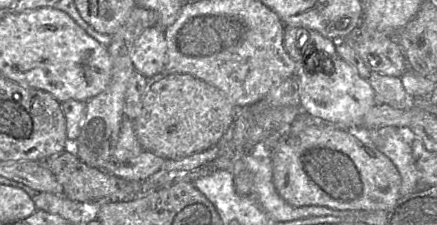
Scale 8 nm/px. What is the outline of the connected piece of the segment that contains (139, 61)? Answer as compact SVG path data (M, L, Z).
M155 25L145 29L137 38L132 49L131 60L134 70L150 81L163 73L167 51L164 29Z

